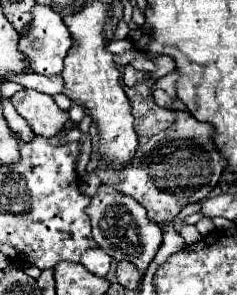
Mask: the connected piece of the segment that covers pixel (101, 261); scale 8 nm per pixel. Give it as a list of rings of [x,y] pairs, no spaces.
[[[93,248],[93,250],[85,250],[81,254],[81,264],[97,274],[97,276],[107,276],[109,268],[111,268],[111,256],[107,252],[103,252],[101,248]]]

